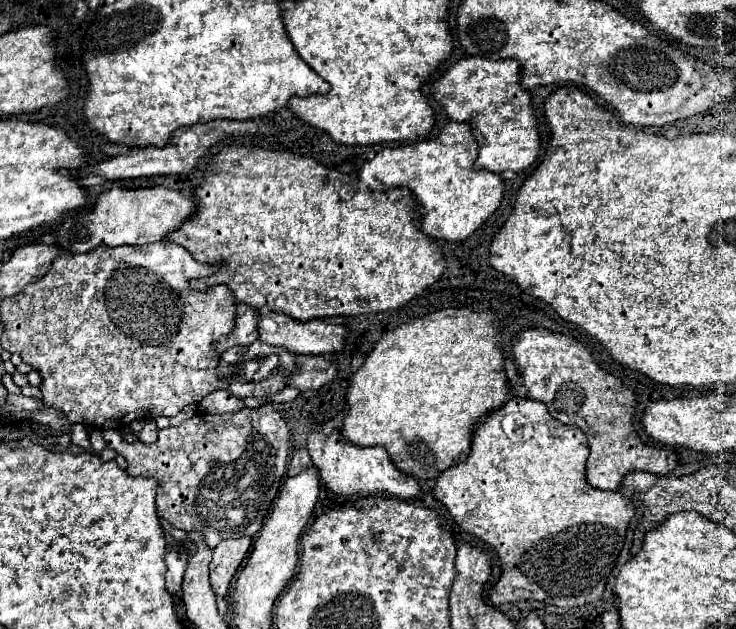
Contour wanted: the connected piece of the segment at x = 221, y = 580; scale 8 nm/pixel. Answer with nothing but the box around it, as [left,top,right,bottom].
[210,536,252,598]

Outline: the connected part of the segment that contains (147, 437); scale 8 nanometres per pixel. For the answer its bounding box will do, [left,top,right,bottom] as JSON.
[138,420,158,444]

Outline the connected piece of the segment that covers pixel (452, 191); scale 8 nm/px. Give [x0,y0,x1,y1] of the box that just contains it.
[360,122,506,240]

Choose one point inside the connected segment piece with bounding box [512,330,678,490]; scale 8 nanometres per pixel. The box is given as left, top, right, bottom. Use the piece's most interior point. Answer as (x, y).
(557, 370)

